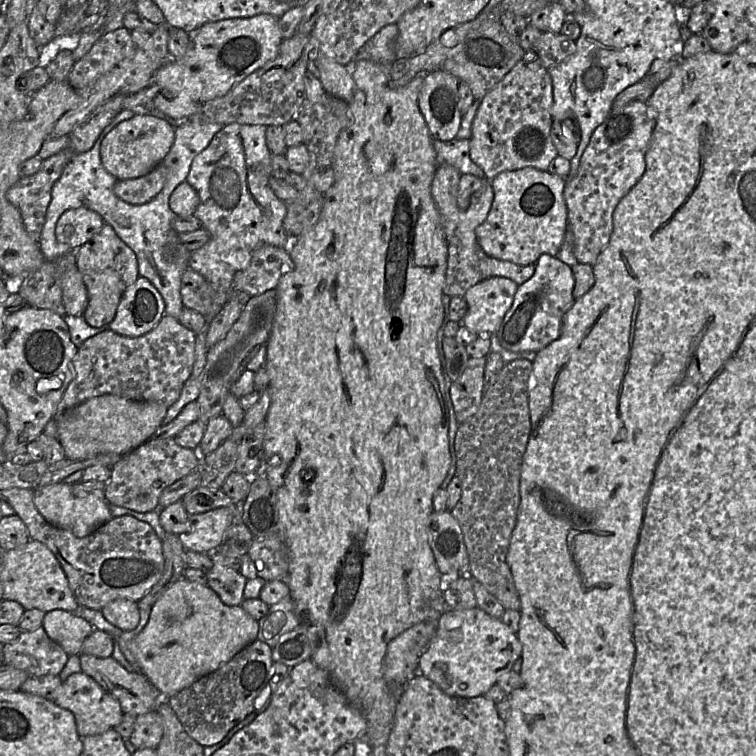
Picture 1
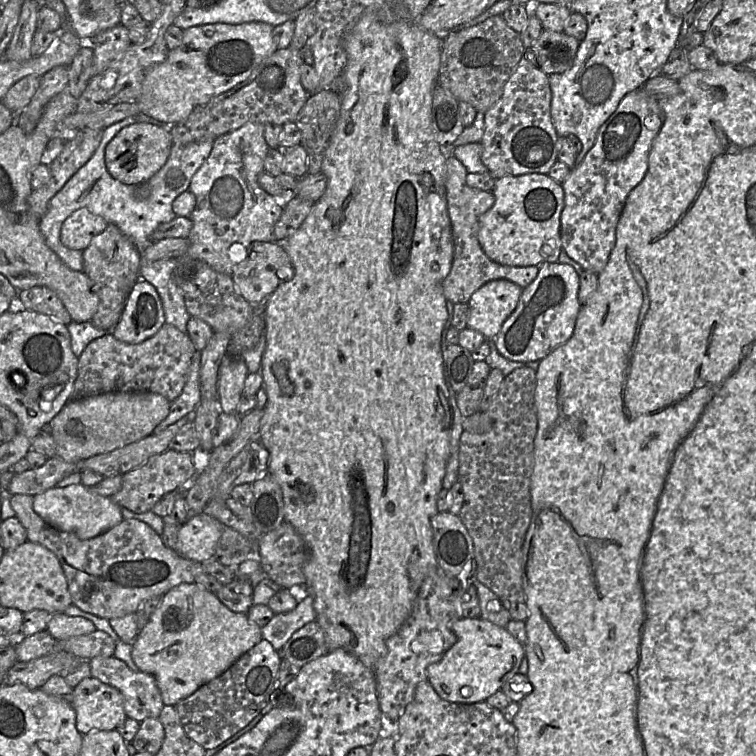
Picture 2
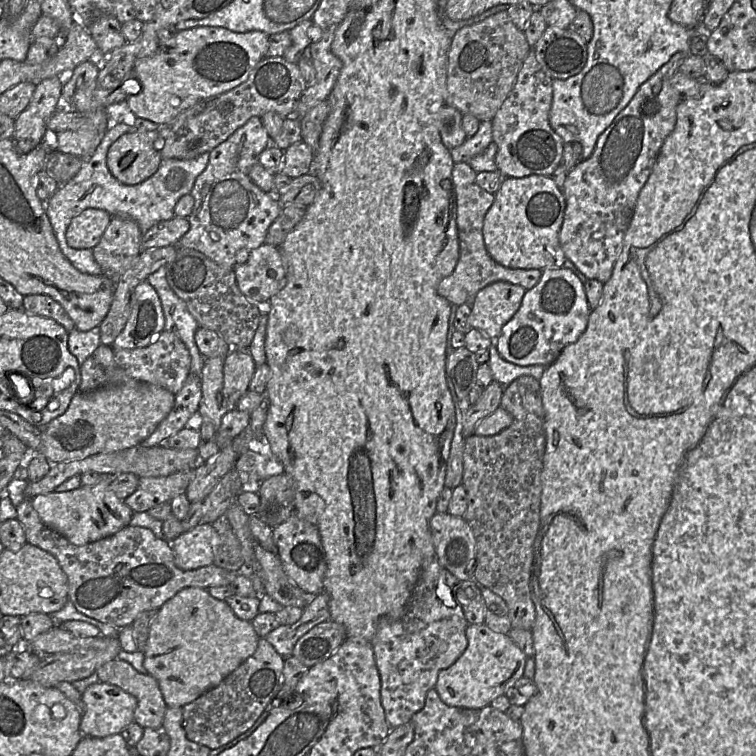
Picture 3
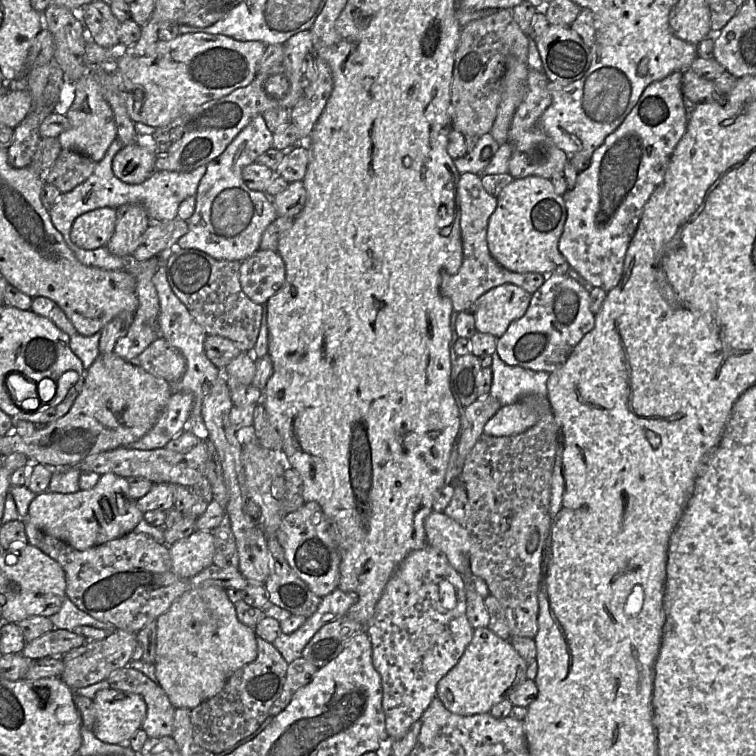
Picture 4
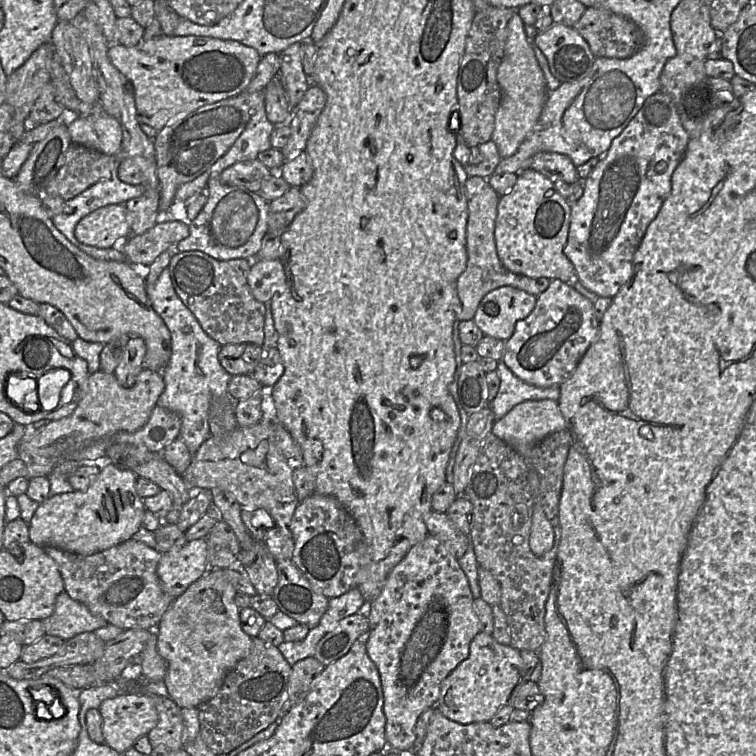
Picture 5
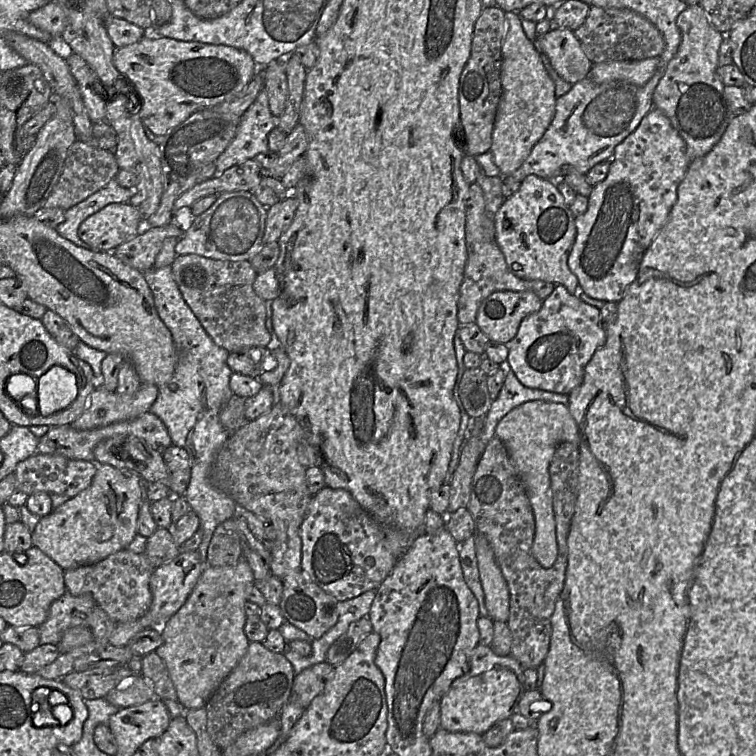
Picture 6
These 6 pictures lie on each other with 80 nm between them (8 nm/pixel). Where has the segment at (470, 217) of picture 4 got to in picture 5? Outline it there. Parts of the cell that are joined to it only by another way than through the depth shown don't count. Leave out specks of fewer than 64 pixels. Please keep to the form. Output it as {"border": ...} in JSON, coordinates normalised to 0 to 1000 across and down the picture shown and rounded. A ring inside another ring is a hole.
{"border":[[[622,233],[615,239],[619,288],[616,296],[618,348],[615,357],[603,372],[607,394],[604,423],[623,423],[638,394],[647,386],[664,380],[676,378],[713,392],[726,378],[729,370],[721,366],[701,368],[671,357],[657,337],[653,302],[661,259],[648,247],[644,238],[635,233]]]}

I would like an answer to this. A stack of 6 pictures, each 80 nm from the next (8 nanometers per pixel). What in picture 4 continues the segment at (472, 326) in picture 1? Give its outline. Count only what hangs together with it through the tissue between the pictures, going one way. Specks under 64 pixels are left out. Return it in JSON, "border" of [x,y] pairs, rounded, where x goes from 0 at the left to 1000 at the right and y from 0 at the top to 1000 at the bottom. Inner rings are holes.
{"border":[[[675,374],[648,382],[630,397],[623,410],[627,417],[630,438],[661,447],[679,425],[688,422],[696,414],[702,393],[700,386]]]}

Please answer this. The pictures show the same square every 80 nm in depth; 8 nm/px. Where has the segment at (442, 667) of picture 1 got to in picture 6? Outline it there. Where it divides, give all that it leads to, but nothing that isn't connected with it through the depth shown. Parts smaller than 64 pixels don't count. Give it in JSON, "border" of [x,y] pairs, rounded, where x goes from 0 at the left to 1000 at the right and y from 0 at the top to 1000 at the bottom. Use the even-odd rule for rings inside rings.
{"border":[[[634,851],[624,861],[619,885],[597,905],[583,923],[582,963],[594,968],[626,968],[640,972],[656,955],[675,950],[692,917],[693,889],[676,866],[660,868],[651,857]]]}

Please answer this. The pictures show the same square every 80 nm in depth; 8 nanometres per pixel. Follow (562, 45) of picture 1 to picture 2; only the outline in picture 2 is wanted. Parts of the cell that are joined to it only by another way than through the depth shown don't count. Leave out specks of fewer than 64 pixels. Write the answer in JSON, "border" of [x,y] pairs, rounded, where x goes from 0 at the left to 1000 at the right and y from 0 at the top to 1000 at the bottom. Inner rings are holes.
{"border":[[[718,40],[702,63],[714,90],[726,101],[757,89],[767,56],[746,42]]]}

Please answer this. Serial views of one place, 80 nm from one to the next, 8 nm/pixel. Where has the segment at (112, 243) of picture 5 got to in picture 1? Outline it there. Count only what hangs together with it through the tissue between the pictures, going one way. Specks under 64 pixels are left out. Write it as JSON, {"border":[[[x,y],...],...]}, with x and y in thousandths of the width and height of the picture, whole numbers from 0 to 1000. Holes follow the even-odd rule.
{"border":[[[115,275],[86,279],[75,291],[73,313],[97,332],[120,317],[138,299],[135,287]]]}

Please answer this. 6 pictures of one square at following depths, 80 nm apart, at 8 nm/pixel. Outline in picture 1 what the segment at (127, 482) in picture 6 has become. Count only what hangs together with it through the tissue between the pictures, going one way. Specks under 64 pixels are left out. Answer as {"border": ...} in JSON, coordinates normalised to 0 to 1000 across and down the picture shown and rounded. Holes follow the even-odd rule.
{"border":[[[74,639],[49,644],[45,649],[45,668],[63,692],[93,702],[106,712],[119,708],[151,684],[144,675],[144,665],[136,649],[103,656],[98,652],[95,640]]]}

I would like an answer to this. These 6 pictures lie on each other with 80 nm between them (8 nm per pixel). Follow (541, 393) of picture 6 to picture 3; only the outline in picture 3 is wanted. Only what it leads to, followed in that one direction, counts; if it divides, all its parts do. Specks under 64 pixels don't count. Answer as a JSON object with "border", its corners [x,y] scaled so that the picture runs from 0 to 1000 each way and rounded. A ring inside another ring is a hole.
{"border":[[[655,450],[647,460],[647,468],[648,474],[644,480],[649,487],[652,501],[663,508],[665,513],[692,496],[705,497],[713,504],[722,488],[720,483],[690,484],[669,478],[661,471]]]}

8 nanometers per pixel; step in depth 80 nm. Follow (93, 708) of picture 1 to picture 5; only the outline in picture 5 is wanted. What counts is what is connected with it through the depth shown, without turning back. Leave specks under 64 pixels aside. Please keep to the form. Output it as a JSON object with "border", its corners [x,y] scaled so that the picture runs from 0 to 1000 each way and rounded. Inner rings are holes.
{"border":[[[156,918],[138,926],[130,939],[136,950],[139,983],[157,996],[175,989],[183,976],[194,972],[209,956],[209,943],[197,919]]]}

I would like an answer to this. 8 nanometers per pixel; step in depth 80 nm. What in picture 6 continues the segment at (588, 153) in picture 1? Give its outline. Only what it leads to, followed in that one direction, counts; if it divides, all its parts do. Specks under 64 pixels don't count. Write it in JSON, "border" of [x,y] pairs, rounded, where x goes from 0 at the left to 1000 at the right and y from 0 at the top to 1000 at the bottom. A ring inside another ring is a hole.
{"border":[[[865,142],[851,155],[845,167],[813,194],[802,235],[784,247],[775,280],[759,288],[762,312],[750,347],[775,390],[813,401],[824,394],[828,382],[843,366],[853,332],[884,291],[910,217],[905,185],[885,157]]]}

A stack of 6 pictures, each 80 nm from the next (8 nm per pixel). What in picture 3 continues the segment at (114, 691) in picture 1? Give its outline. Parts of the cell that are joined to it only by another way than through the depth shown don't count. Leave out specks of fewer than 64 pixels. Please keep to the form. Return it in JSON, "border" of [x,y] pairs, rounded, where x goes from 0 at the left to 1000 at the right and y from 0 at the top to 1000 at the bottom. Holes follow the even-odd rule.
{"border":[[[159,872],[136,878],[126,892],[132,902],[152,906],[181,925],[177,955],[189,963],[214,962],[222,934],[204,896],[183,889]]]}

